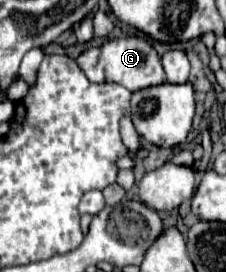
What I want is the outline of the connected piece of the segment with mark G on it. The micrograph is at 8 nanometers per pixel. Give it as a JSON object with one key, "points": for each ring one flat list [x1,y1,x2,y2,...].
{"points":[[126,35,126,37,106,41,100,47,88,47,74,61,78,63,78,67,84,71,84,75,90,81,94,81,94,83,118,83,118,85,124,85,128,91,140,91,144,87,152,87,156,83,166,81,158,53,150,45,150,41,140,37,140,35]]}

